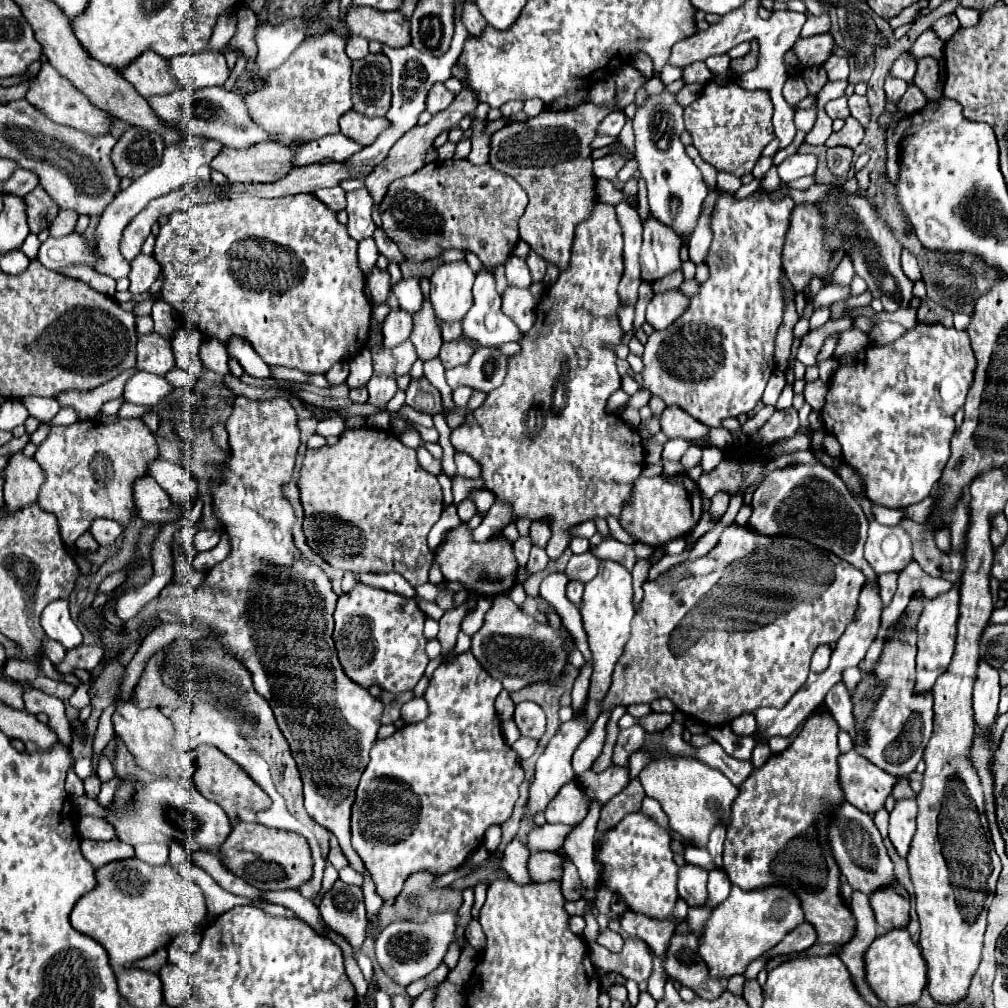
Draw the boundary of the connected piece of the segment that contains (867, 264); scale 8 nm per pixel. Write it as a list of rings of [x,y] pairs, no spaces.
[[[834,193],[822,199],[820,207],[826,213],[826,237],[832,251],[850,253],[856,275],[860,275],[868,283],[868,291],[872,293],[872,297],[878,297],[886,311],[908,307],[914,283],[904,275],[900,267],[902,245],[896,241],[890,227],[886,227],[884,219],[870,207],[870,203],[866,199],[860,199],[860,195]]]

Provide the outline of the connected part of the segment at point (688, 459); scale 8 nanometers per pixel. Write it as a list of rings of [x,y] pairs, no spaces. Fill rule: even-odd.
[[[690,447],[688,451],[686,451],[686,455],[680,459],[680,463],[682,463],[682,467],[686,469],[686,471],[690,471],[696,463],[700,463],[700,449],[696,449],[696,447]]]

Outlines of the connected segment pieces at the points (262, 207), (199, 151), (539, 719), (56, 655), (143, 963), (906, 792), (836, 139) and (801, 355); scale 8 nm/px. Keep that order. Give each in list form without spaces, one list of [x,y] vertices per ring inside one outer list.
[[[310,193],[288,195],[288,197],[280,197],[280,199],[256,199],[256,197],[220,199],[220,201],[212,201],[212,203],[192,205],[186,211],[176,211],[170,215],[170,221],[160,227],[160,233],[156,237],[154,257],[160,263],[162,273],[164,273],[162,299],[166,303],[170,303],[174,310],[181,315],[184,322],[183,327],[200,329],[204,333],[204,337],[216,337],[224,343],[228,343],[228,339],[232,335],[240,335],[246,341],[250,341],[250,345],[256,349],[256,353],[268,365],[290,367],[290,369],[298,369],[304,373],[326,373],[334,363],[352,359],[368,343],[368,325],[370,325],[372,305],[364,293],[366,275],[358,263],[358,243],[348,235],[346,225],[342,225],[336,219],[336,213]]]
[[[184,135],[182,141],[174,143],[174,145],[168,145],[164,149],[164,157],[160,161],[160,165],[152,167],[150,171],[146,171],[142,177],[134,179],[132,185],[124,191],[120,191],[114,201],[104,209],[102,213],[102,219],[100,219],[100,225],[96,229],[96,245],[98,245],[98,251],[102,255],[102,261],[98,261],[96,265],[96,271],[98,273],[104,273],[104,275],[110,275],[114,279],[122,279],[122,277],[128,277],[130,275],[130,261],[126,261],[120,251],[118,251],[118,243],[120,243],[120,237],[122,237],[122,231],[124,227],[132,221],[132,217],[136,217],[136,213],[140,213],[152,199],[160,197],[160,195],[166,195],[174,189],[180,189],[188,183],[194,183],[198,179],[198,169],[206,163],[204,161],[204,145],[208,143],[208,139],[200,139],[196,135]]]
[[[524,701],[524,703],[516,705],[514,723],[516,723],[520,735],[532,737],[532,739],[540,739],[544,729],[546,729],[546,715],[544,715],[540,705]]]
[[[48,639],[44,651],[46,651],[46,655],[48,655],[48,659],[50,659],[52,663],[58,663],[58,661],[66,655],[66,647],[64,647],[62,643],[54,641],[54,639]]]
[[[160,947],[160,949],[154,951],[152,955],[148,955],[148,957],[144,957],[144,959],[138,959],[138,961],[132,963],[132,965],[138,967],[138,969],[146,969],[146,971],[158,973],[158,969],[166,963],[166,959],[168,959],[168,951],[166,951],[166,947]]]
[[[900,777],[900,783],[896,783],[896,787],[892,789],[892,797],[894,799],[902,799],[902,797],[916,797],[916,793],[910,789],[910,785],[908,785],[908,779],[904,779],[904,777]]]
[[[848,117],[846,119],[846,125],[838,131],[838,133],[832,133],[826,141],[826,147],[836,147],[836,145],[844,145],[844,147],[850,147],[854,149],[856,145],[860,145],[864,139],[864,129],[862,125],[854,119],[854,117]]]
[[[852,317],[850,319],[840,319],[840,321],[828,321],[824,327],[820,329],[814,329],[814,331],[808,331],[802,341],[800,341],[800,349],[798,349],[798,355],[796,359],[802,361],[806,367],[810,365],[816,365],[816,355],[820,353],[826,337],[834,331],[840,331],[840,329],[848,329],[852,323]]]

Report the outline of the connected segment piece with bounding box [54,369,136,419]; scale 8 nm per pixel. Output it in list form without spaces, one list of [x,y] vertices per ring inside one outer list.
[[[136,369],[124,371],[116,379],[104,383],[102,387],[94,387],[92,391],[64,391],[64,395],[56,395],[54,399],[58,401],[60,407],[74,409],[78,413],[78,419],[96,419],[102,403],[122,397],[124,383],[134,371]]]

